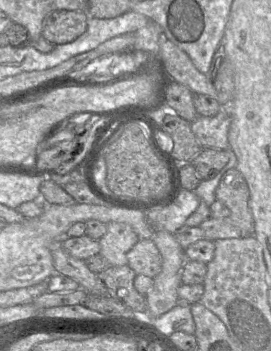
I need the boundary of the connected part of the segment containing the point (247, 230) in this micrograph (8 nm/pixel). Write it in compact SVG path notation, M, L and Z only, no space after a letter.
M236 167L223 175L215 195L216 199L230 210L230 218L240 229L242 237L254 236L254 220L249 207L249 188Z

